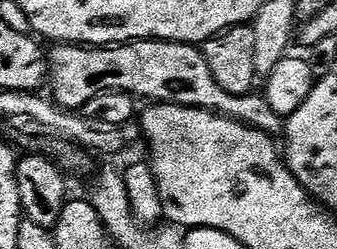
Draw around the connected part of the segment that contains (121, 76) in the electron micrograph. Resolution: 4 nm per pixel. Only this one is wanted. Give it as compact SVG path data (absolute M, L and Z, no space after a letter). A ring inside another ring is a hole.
M145 38L137 42L124 42L113 46L85 46L82 44L55 44L49 50L49 82L55 85L53 101L65 110L82 111L93 96L101 96L105 92L123 92L136 99L151 98L152 103L168 102L178 106L192 106L202 110L211 110L215 114L224 114L235 122L244 122L272 136L284 129L284 119L280 118L273 108L269 108L266 97L262 93L234 94L225 92L217 80L213 80L213 72L209 72L209 64L205 64L205 56L198 45L185 42L160 42L154 38Z

